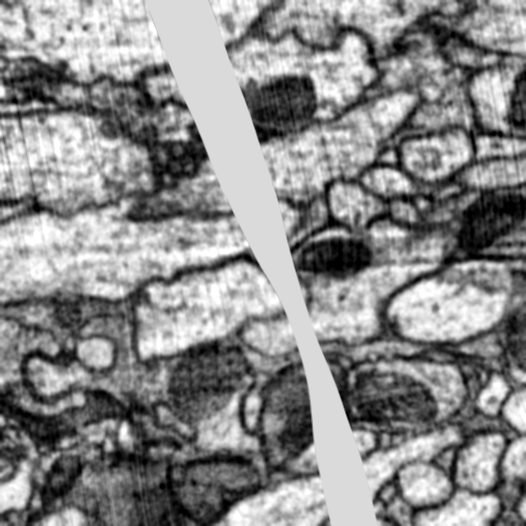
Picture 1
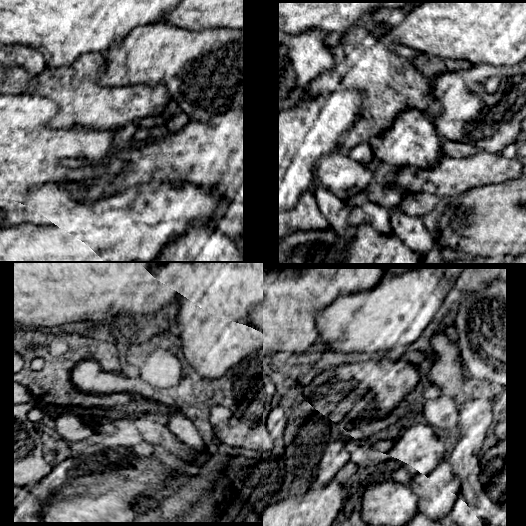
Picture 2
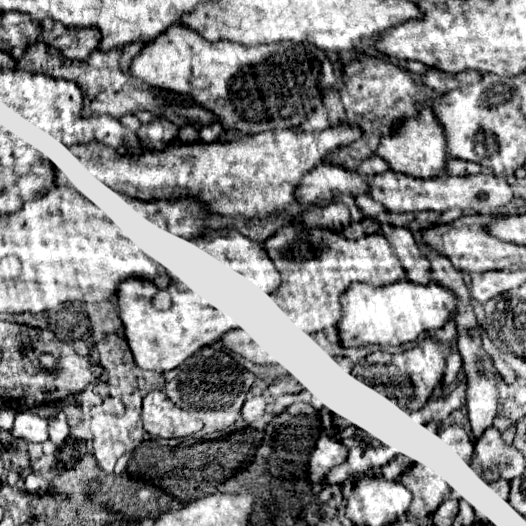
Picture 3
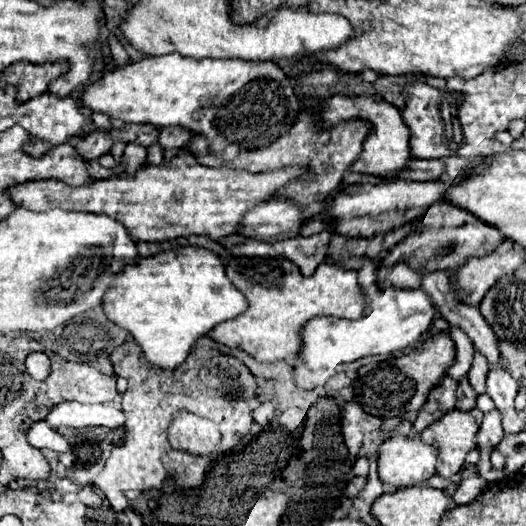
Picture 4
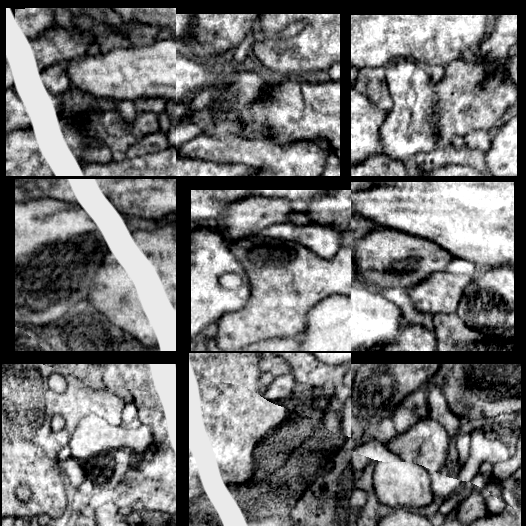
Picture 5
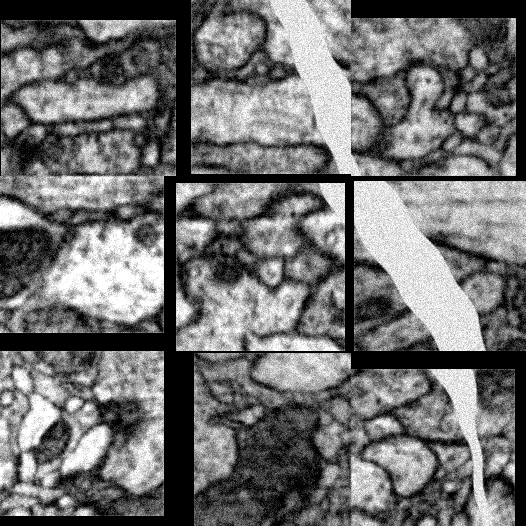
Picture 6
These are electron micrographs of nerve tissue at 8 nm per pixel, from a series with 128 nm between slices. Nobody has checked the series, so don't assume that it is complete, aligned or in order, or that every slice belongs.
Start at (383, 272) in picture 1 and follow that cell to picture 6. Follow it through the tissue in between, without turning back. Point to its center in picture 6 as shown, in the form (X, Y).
(229, 301)

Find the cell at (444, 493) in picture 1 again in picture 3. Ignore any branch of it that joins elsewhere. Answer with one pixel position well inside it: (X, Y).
(375, 502)

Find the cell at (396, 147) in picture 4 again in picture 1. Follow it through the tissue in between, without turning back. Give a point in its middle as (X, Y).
(437, 158)

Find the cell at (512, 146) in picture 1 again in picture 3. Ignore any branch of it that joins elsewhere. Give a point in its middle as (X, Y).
(455, 167)

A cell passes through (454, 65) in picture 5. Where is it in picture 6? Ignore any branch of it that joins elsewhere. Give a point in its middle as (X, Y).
(424, 129)

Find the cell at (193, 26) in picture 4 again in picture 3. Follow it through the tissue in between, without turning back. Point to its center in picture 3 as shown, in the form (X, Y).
(248, 8)

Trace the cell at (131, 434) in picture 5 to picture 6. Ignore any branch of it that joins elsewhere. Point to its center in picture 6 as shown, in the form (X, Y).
(43, 416)

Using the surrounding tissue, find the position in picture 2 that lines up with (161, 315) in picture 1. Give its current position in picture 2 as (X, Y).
(217, 325)

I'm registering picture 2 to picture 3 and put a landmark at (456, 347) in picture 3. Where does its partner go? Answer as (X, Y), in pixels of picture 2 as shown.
(424, 352)

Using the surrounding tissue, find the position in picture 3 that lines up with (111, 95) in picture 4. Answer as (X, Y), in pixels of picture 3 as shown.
(139, 59)

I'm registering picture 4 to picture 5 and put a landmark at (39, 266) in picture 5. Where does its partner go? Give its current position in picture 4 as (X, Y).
(40, 276)

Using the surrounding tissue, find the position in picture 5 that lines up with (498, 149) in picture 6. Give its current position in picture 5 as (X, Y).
(474, 147)

